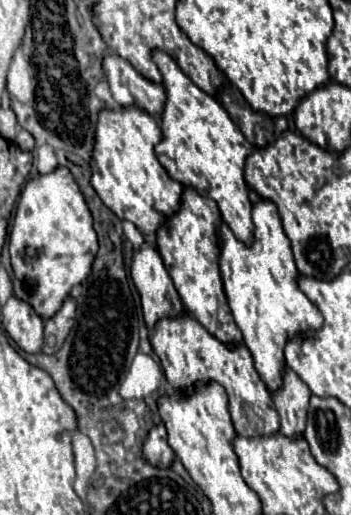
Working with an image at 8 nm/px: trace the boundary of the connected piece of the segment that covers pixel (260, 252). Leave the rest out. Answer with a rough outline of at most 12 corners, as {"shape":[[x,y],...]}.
{"shape":[[253,204],[251,246],[219,224],[229,308],[259,376],[323,316],[293,282],[277,206]]}

